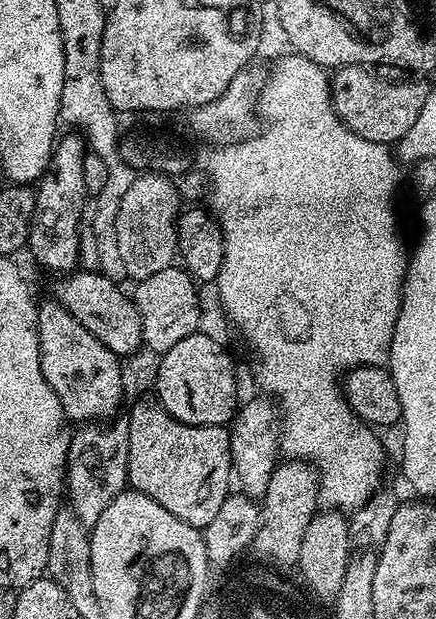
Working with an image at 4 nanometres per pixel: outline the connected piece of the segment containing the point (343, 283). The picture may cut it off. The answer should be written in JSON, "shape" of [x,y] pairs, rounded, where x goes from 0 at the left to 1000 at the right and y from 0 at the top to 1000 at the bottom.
{"shape":[[[693,89],[649,92],[631,105],[622,126],[601,132],[589,152],[589,183],[603,187],[612,204],[596,221],[569,220],[553,228],[514,233],[484,254],[475,267],[475,286],[484,291],[482,342],[511,378],[511,423],[495,444],[489,465],[502,472],[502,486],[521,512],[548,530],[585,575],[585,616],[615,643],[635,649],[644,662],[640,729],[651,740],[702,746],[729,766],[729,814],[750,826],[812,826],[842,814],[872,795],[878,777],[878,750],[888,732],[869,714],[853,688],[830,682],[800,658],[787,640],[782,611],[823,590],[885,591],[897,580],[897,549],[911,528],[915,486],[924,480],[924,449],[933,446],[936,410],[924,410],[915,376],[906,372],[906,310],[915,305],[915,267],[908,249],[890,236],[828,225],[778,192],[778,183],[759,163],[755,118],[743,107],[718,102]]]}

